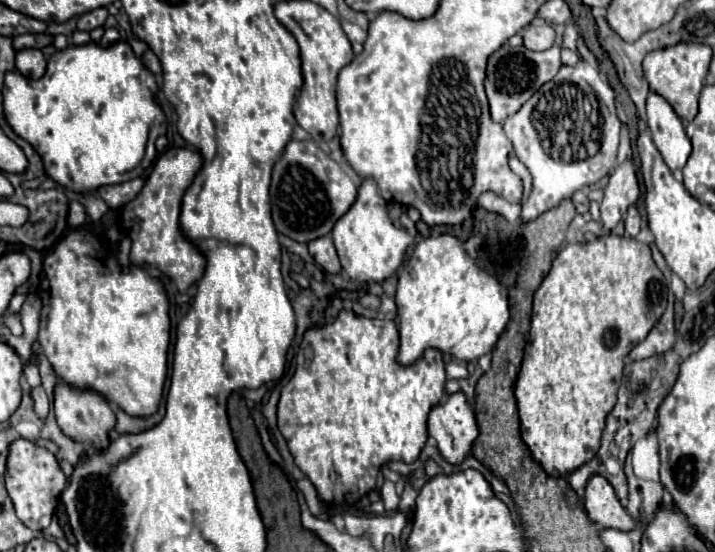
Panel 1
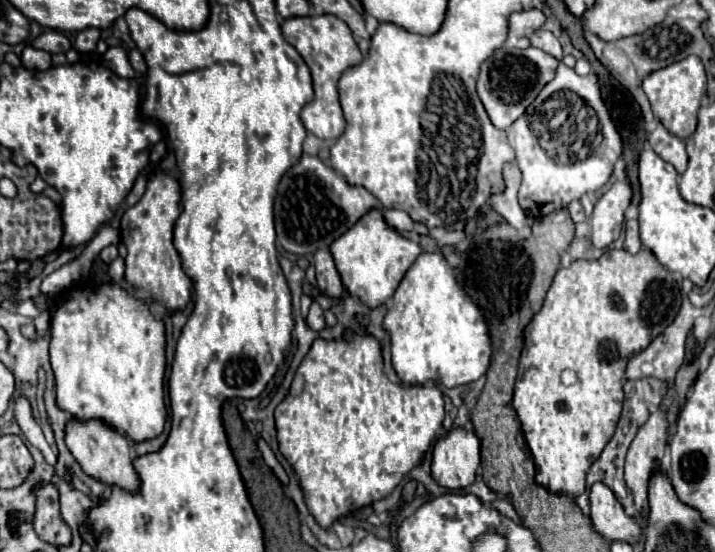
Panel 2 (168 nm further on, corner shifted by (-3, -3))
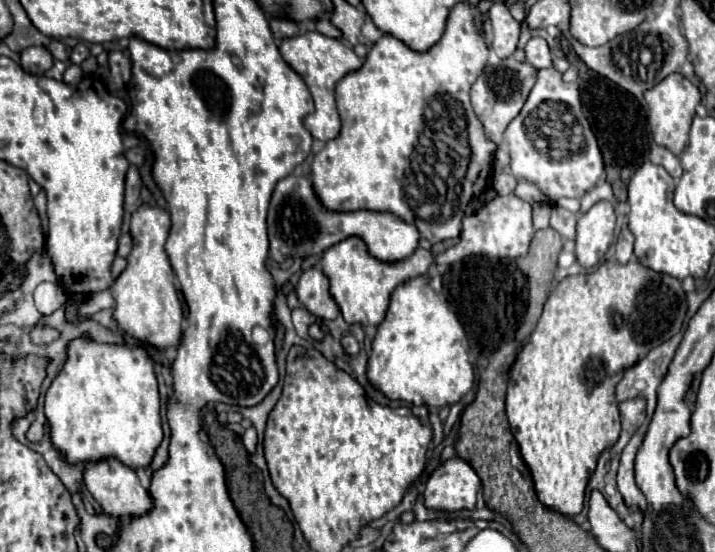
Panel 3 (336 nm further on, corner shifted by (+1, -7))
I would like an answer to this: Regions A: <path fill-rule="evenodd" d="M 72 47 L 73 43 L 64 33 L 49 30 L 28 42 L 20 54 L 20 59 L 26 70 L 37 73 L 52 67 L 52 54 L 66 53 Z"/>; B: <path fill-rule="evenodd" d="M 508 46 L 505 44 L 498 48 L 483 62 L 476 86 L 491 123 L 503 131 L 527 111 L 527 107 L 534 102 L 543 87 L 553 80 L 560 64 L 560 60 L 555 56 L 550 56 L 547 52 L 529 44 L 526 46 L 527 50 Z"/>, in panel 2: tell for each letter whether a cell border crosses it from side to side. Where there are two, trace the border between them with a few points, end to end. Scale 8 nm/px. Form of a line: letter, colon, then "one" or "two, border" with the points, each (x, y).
A: two, border (27, 45), (37, 49), (44, 49), (51, 54)
B: one

